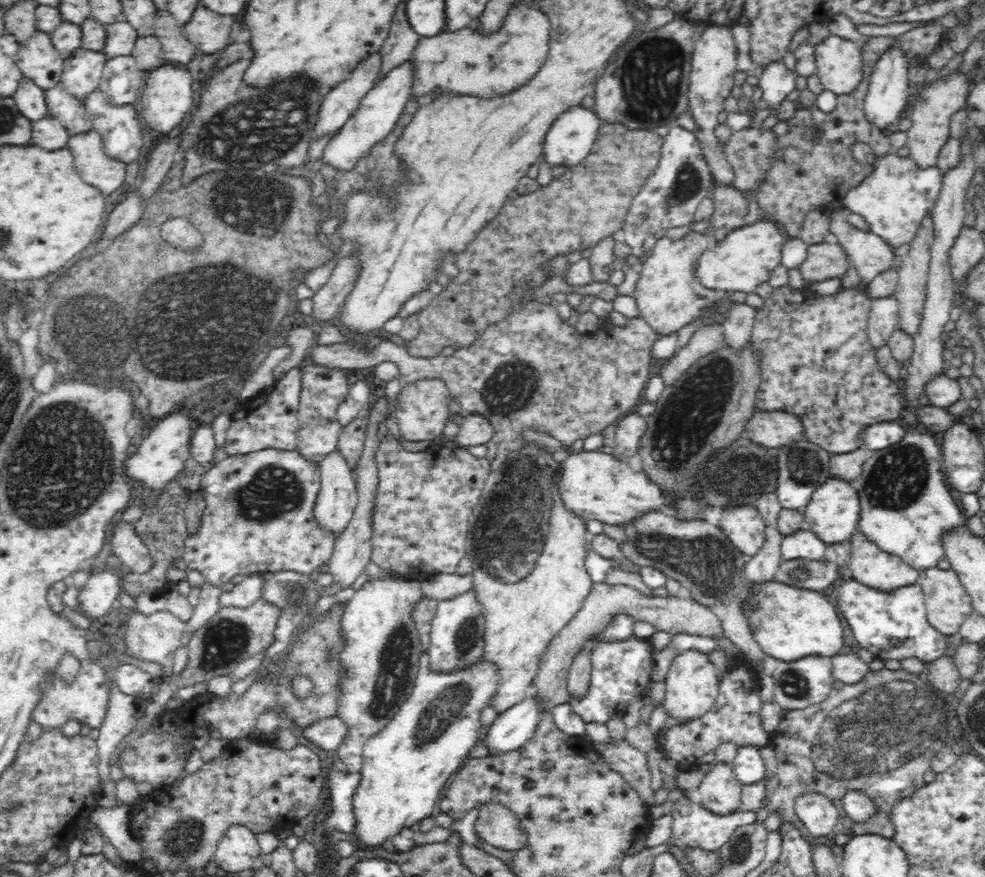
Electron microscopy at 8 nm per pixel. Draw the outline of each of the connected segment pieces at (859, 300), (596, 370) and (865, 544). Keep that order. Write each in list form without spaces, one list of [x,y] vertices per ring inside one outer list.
[[[788,284],[780,286],[774,290],[772,296],[764,300],[764,305],[756,308],[756,320],[751,332],[750,341],[754,341],[756,347],[762,351],[762,380],[755,396],[755,406],[760,411],[766,412],[787,412],[795,414],[802,419],[806,427],[806,438],[822,449],[836,454],[852,452],[859,446],[864,445],[864,433],[870,425],[879,422],[894,421],[902,410],[901,389],[899,383],[890,380],[880,369],[877,363],[875,349],[870,344],[867,335],[867,324],[871,301],[864,293],[856,290],[844,289],[842,294],[835,295],[834,298],[820,297],[816,294],[804,294],[802,289],[794,289]]]
[[[644,317],[630,320],[625,326],[611,325],[608,332],[600,331],[598,340],[538,340],[538,334],[502,334],[501,321],[490,324],[478,340],[474,340],[470,346],[458,348],[452,356],[411,356],[402,344],[386,340],[383,336],[370,345],[365,339],[329,347],[315,344],[308,355],[322,365],[342,367],[357,373],[370,370],[379,362],[390,361],[397,368],[398,378],[403,384],[439,378],[446,383],[452,398],[461,404],[464,414],[480,413],[492,423],[496,442],[504,436],[508,440],[516,440],[520,426],[534,426],[535,430],[546,432],[562,445],[568,446],[577,439],[584,440],[590,434],[601,433],[608,425],[616,424],[632,406],[634,410],[649,380],[651,351],[658,337],[656,329]]]
[[[857,532],[850,538],[852,556],[848,560],[846,572],[864,586],[890,591],[914,585],[920,571],[902,562],[894,554],[886,554],[876,543],[870,542],[862,533]]]

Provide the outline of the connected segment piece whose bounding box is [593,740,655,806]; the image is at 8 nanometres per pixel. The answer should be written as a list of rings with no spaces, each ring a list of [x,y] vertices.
[[[627,741],[617,743],[594,743],[593,748],[606,761],[607,766],[618,772],[638,793],[644,803],[653,806],[654,797],[650,787],[651,774],[648,758],[642,750],[632,747]]]

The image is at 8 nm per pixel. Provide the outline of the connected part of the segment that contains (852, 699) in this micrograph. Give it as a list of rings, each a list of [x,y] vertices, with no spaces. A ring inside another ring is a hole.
[[[880,669],[878,671],[870,671],[860,682],[856,682],[854,684],[846,684],[842,681],[835,681],[833,683],[833,688],[830,691],[830,694],[819,703],[814,703],[808,705],[806,708],[799,709],[783,709],[781,710],[781,721],[779,722],[779,726],[776,731],[772,731],[769,733],[769,740],[766,746],[769,746],[773,753],[775,754],[775,759],[777,760],[777,764],[775,766],[776,772],[774,772],[774,776],[768,780],[768,784],[765,784],[765,796],[766,800],[764,800],[763,804],[766,806],[766,810],[772,814],[777,814],[780,818],[782,818],[782,822],[790,822],[792,823],[798,830],[799,833],[810,843],[812,846],[828,846],[831,847],[834,845],[834,834],[826,835],[826,836],[812,836],[807,830],[802,821],[796,816],[793,804],[794,799],[797,796],[805,795],[808,793],[825,793],[831,799],[832,802],[840,809],[840,818],[838,821],[838,825],[836,827],[836,832],[842,832],[843,834],[848,835],[849,837],[853,837],[857,834],[878,834],[882,835],[886,838],[893,838],[893,834],[895,833],[895,828],[887,818],[887,814],[889,813],[889,808],[902,797],[907,797],[913,790],[916,790],[919,786],[922,786],[925,783],[924,775],[927,770],[929,770],[931,766],[931,756],[943,745],[950,746],[954,751],[963,751],[963,740],[961,739],[961,735],[963,730],[960,726],[958,716],[956,716],[956,706],[958,706],[959,700],[955,698],[953,695],[948,694],[948,699],[944,699],[945,706],[943,711],[946,711],[944,716],[948,718],[947,722],[942,722],[942,706],[938,706],[938,698],[940,696],[936,696],[934,698],[934,694],[932,692],[936,692],[936,690],[927,682],[925,678],[919,678],[918,675],[914,675],[913,673],[909,673],[904,669],[898,670],[888,670],[888,669]],[[852,789],[860,790],[864,792],[866,796],[874,801],[876,807],[878,807],[878,814],[874,814],[872,818],[868,818],[868,822],[856,822],[852,820],[846,812],[843,810],[842,806],[842,797],[846,792],[850,792]]]

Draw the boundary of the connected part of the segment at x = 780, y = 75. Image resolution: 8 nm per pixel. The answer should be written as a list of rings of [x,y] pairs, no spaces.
[[[782,60],[772,62],[764,68],[758,86],[763,92],[762,100],[769,106],[771,114],[761,122],[759,128],[772,128],[777,123],[778,118],[774,112],[788,98],[788,94],[796,90],[796,79],[795,72],[789,70]]]

